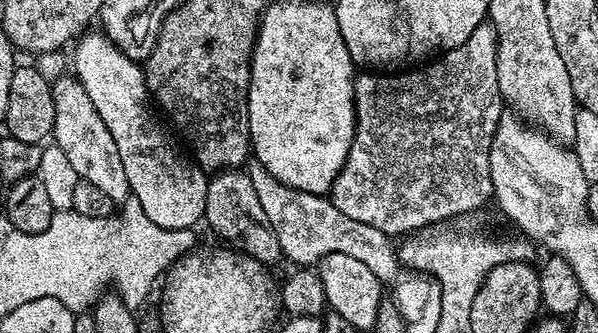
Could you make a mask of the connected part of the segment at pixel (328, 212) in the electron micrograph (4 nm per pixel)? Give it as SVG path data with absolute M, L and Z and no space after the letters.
M258 160L249 161L248 171L256 198L260 198L260 206L264 206L264 215L268 217L268 222L272 222L276 238L280 238L283 257L287 261L290 259L294 266L314 266L333 252L339 252L348 254L348 258L360 258L360 262L364 262L364 266L368 266L368 270L375 272L383 282L389 282L397 274L400 256L395 241L376 230L376 226L368 226L348 218L348 214L340 214L334 201L325 195L317 196L292 186L284 186L272 178L272 174L268 174L268 170L264 170Z

